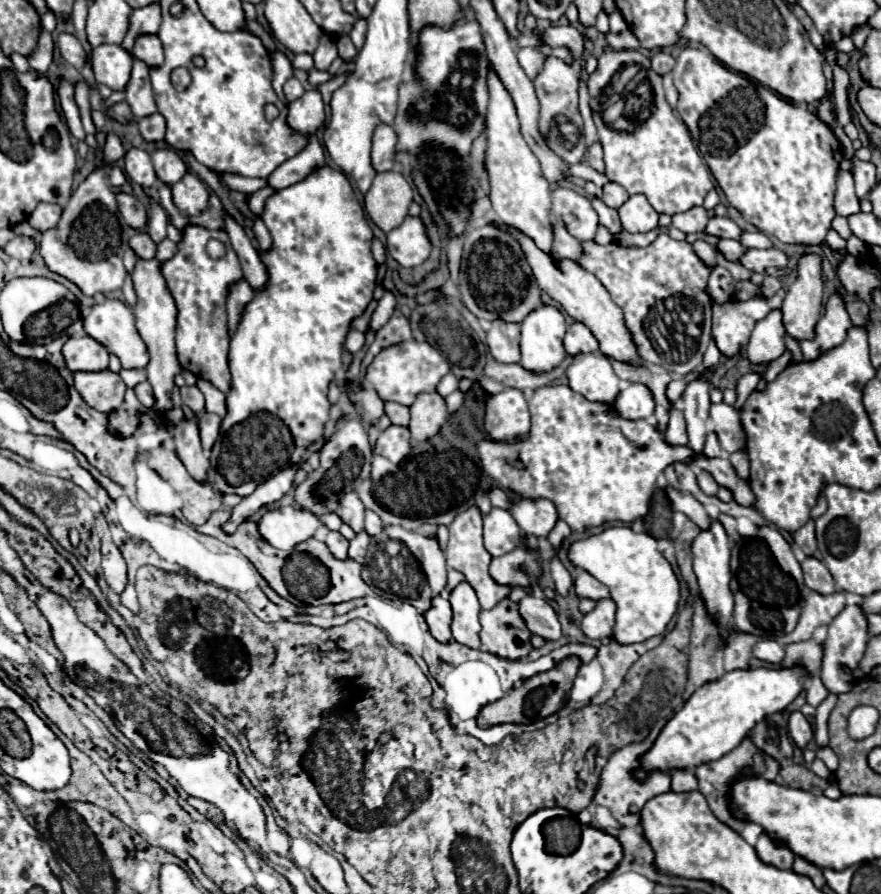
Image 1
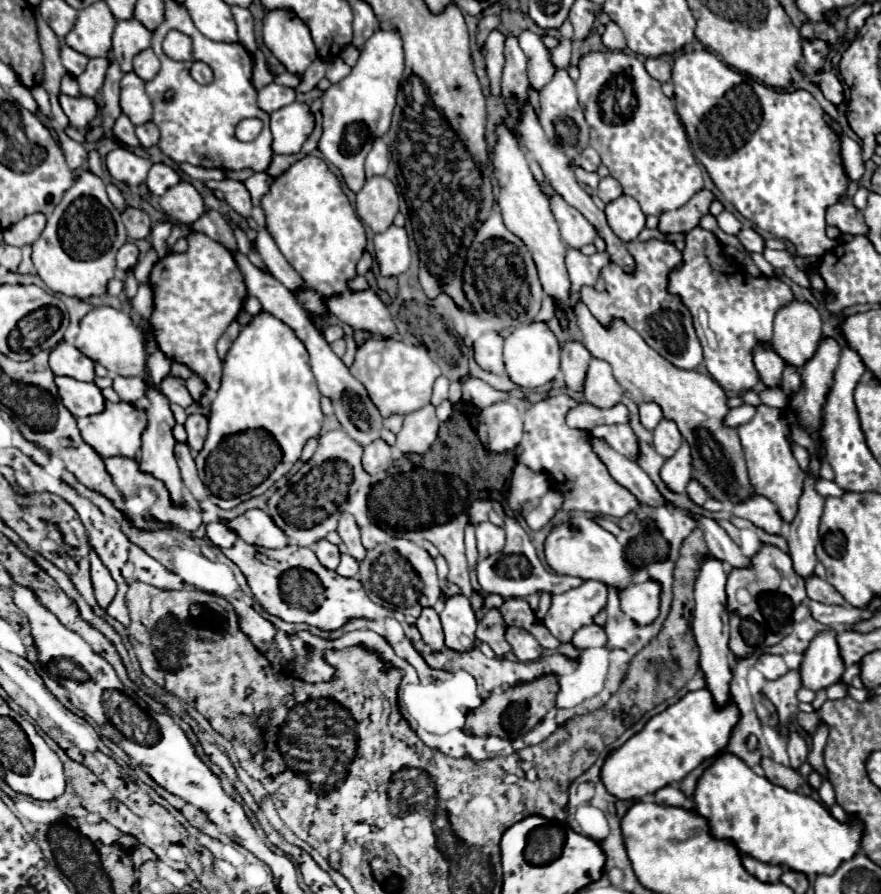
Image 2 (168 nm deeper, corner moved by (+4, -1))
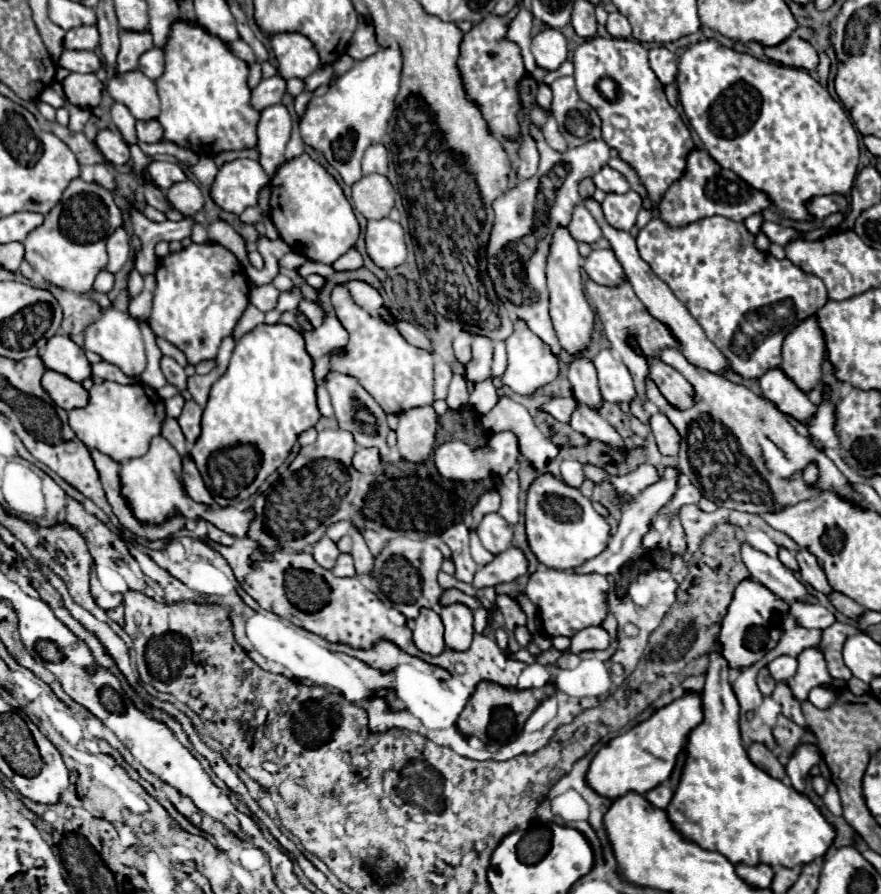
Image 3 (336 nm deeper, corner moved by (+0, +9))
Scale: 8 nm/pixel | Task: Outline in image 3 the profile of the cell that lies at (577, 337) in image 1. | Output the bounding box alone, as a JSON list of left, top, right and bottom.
[568,356,604,410]

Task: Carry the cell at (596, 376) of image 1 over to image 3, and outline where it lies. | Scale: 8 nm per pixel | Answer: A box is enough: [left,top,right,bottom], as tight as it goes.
[594,350,634,402]

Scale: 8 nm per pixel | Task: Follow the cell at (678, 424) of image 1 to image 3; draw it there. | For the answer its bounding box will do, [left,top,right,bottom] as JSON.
[650,412,680,456]

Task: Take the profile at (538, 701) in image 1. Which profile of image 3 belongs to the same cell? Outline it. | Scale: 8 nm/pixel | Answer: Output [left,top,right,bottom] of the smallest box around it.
[456,682,556,744]

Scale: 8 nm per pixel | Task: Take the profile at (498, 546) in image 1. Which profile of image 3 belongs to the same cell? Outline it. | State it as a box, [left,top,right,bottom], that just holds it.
[476,512,512,554]

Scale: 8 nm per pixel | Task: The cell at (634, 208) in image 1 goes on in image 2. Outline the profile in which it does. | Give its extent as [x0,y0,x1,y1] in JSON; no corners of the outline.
[606,194,646,242]

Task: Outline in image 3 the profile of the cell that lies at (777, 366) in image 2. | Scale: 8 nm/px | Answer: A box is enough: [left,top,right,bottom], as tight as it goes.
[760,368,816,424]

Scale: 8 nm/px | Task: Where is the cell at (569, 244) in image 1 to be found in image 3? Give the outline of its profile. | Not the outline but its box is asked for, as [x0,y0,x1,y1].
[584,248,626,288]

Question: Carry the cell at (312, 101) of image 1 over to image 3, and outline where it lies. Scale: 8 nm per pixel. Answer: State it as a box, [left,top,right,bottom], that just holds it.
[256,104,292,178]

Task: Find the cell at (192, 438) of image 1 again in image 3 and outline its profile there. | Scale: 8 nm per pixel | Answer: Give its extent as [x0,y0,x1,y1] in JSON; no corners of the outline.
[182,458,214,506]

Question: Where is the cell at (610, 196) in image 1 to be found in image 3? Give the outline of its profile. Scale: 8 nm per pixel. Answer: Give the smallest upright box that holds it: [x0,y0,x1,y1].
[594,166,630,194]

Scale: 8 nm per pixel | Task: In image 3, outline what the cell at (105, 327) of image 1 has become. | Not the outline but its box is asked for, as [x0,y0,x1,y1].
[84,308,146,378]

